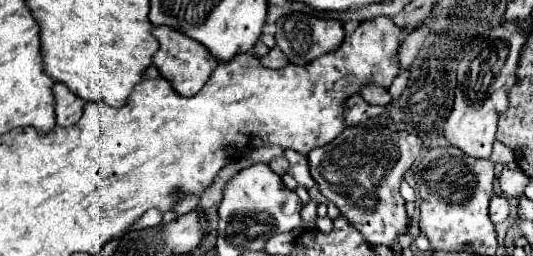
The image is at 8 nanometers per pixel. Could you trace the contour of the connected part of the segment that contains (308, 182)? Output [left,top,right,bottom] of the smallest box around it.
[286,151,314,189]

